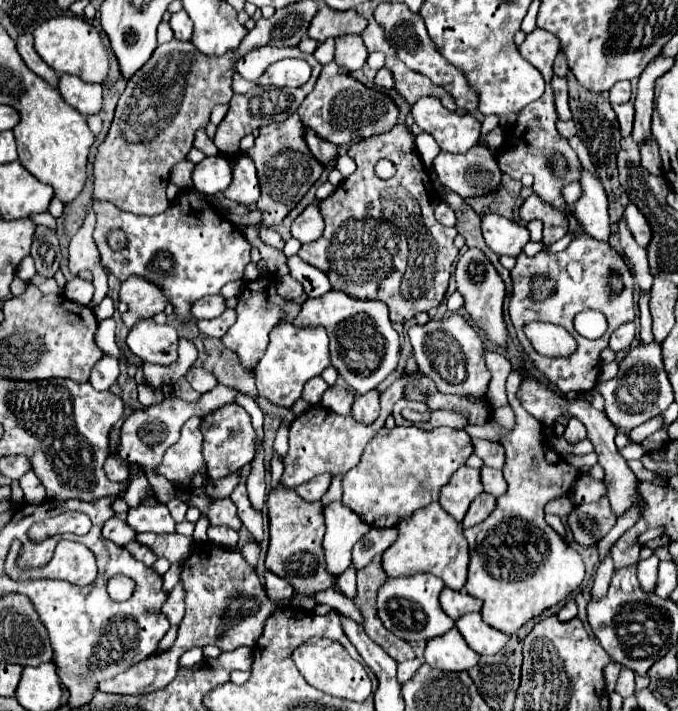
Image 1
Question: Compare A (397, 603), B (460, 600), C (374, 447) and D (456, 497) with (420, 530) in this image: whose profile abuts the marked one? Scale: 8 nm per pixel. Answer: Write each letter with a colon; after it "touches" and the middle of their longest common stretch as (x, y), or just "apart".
A: touches (421, 573)
B: touches (453, 589)
C: touches (416, 511)
D: touches (448, 513)

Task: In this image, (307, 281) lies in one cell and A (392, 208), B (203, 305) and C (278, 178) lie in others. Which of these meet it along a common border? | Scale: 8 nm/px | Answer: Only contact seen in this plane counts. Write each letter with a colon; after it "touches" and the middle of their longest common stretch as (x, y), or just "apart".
A: touches (317, 269)
B: apart
C: apart

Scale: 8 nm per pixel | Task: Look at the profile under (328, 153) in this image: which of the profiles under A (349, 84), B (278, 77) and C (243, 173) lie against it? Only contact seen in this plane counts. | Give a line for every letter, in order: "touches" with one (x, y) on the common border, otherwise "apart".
A: touches (321, 137)
B: apart
C: apart

